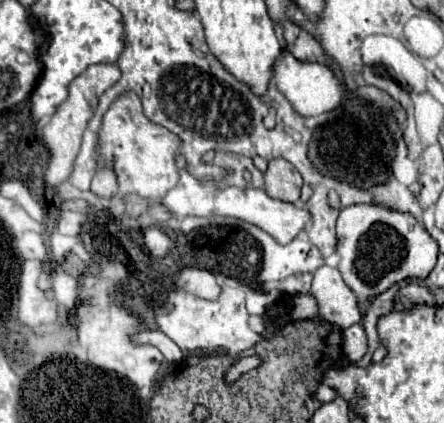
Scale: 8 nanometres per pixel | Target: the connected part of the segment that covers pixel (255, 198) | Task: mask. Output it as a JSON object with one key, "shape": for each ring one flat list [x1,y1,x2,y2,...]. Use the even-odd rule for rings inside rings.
{"shape":[[180,170,178,186,166,194,162,204,176,218,184,218,184,216,214,216,214,214,218,214,218,216,232,216,232,218,246,220,246,222,258,226,260,230,268,232,278,244,292,242,312,222,312,214,306,208,298,208,298,206,294,206,290,202,274,200,260,188,246,188,246,190,226,188,226,190,220,190,212,182,198,182,186,170]]}

